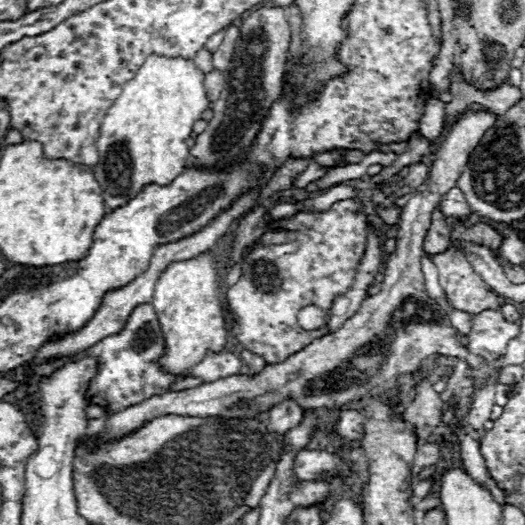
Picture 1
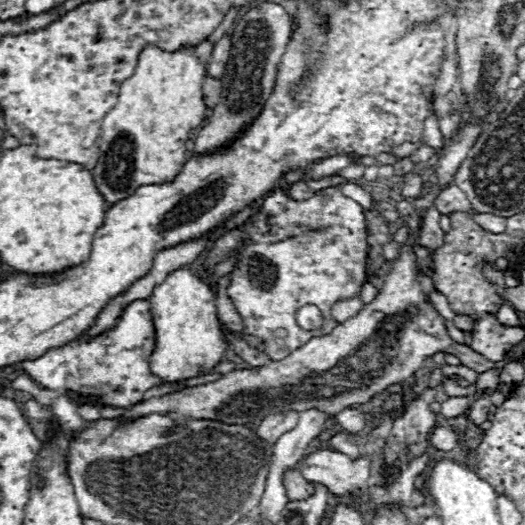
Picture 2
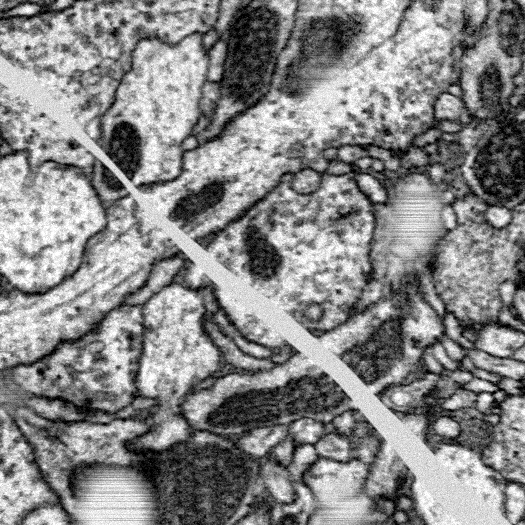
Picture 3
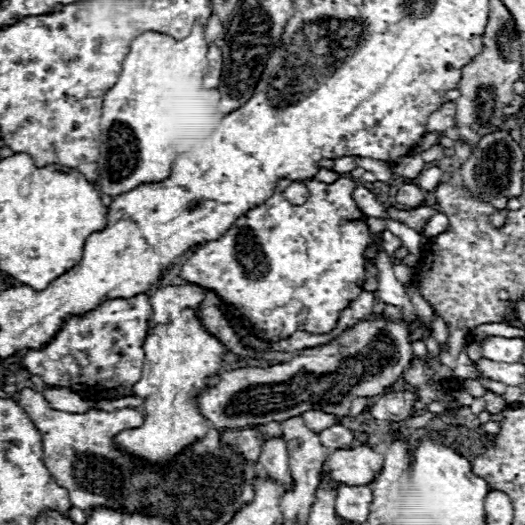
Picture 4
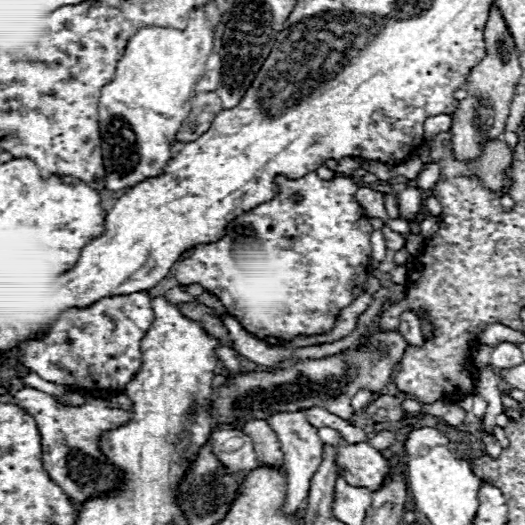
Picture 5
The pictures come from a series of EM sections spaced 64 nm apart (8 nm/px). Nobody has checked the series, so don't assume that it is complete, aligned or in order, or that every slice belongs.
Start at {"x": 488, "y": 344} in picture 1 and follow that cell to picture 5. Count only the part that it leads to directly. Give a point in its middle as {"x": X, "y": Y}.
{"x": 504, "y": 356}

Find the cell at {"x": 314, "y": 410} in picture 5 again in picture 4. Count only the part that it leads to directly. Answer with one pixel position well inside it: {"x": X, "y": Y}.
{"x": 316, "y": 423}

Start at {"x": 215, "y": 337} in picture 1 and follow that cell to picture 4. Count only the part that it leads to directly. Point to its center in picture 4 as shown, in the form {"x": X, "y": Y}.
{"x": 180, "y": 353}

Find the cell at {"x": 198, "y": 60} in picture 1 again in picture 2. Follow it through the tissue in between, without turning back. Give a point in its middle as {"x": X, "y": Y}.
{"x": 205, "y": 50}

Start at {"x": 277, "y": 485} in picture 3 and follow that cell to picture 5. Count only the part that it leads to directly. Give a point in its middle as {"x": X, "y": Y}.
{"x": 269, "y": 450}

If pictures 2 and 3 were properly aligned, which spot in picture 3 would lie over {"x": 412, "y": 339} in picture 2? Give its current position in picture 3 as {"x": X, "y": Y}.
{"x": 415, "y": 335}

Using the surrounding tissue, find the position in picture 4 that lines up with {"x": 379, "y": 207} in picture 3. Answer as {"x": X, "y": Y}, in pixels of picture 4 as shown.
{"x": 371, "y": 216}

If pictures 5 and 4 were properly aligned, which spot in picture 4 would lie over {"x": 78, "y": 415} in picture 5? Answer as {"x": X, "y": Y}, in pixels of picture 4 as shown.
{"x": 78, "y": 415}

